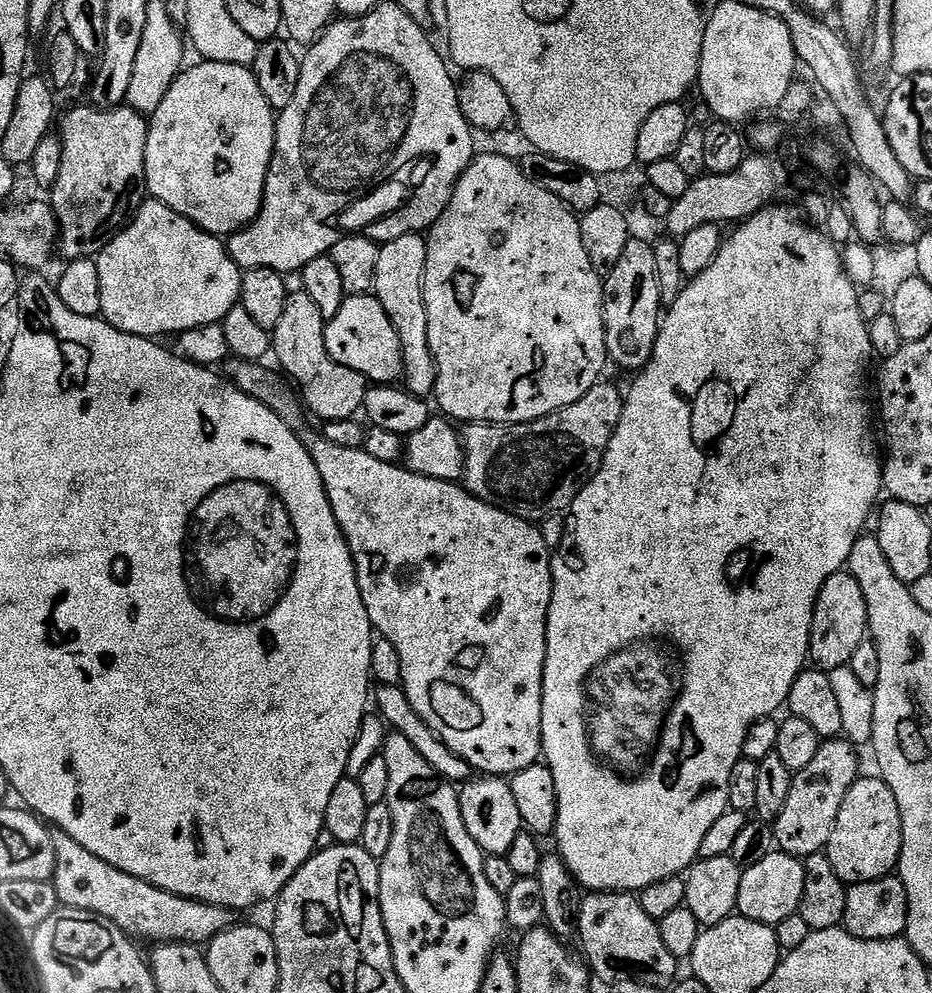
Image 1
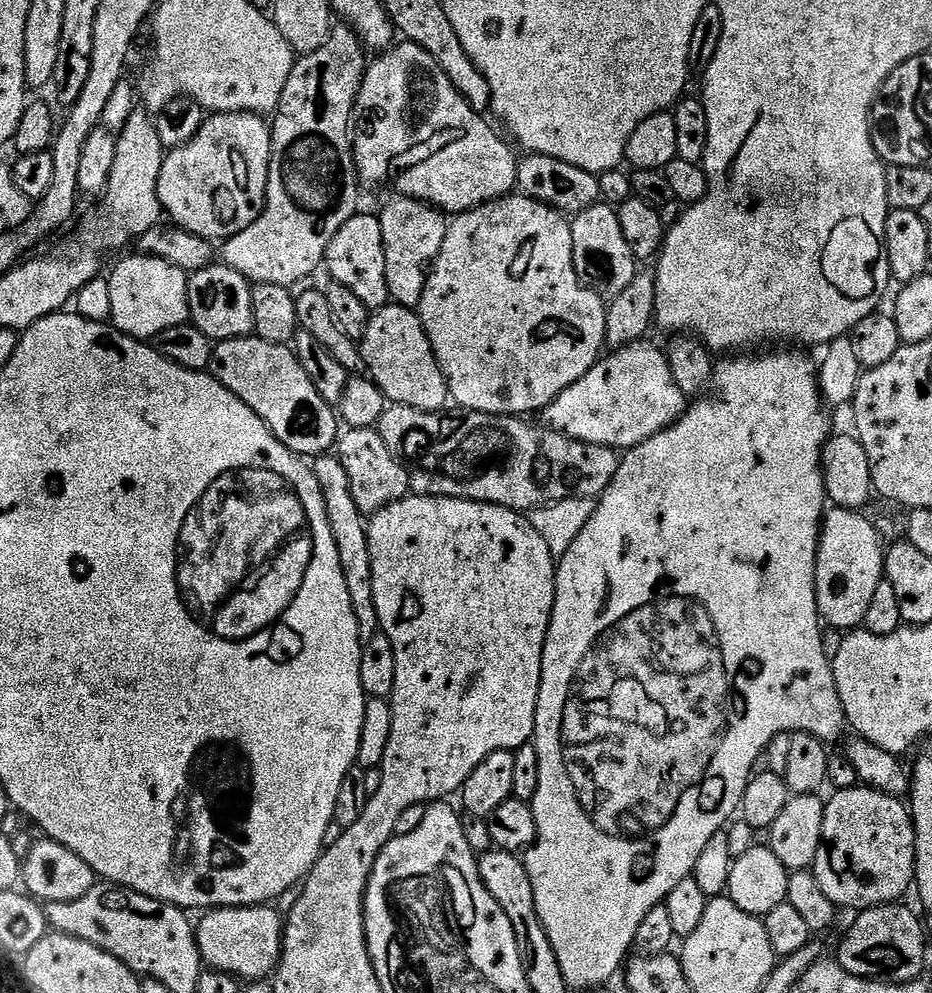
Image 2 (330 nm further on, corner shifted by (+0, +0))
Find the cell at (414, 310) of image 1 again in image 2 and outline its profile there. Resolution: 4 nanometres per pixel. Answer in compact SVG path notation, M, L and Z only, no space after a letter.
M395 199L378 212L386 250L386 286L395 303L416 310L428 281L426 270L431 269L436 255L442 250L449 221L445 213L423 200Z

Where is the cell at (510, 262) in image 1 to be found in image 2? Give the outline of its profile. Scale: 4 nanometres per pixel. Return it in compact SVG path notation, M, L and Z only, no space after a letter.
M509 194L501 200L492 200L480 208L470 212L459 213L449 223L446 238L442 242L442 250L436 255L430 271L427 273L428 281L420 299L420 321L430 338L430 346L436 352L442 374L448 383L448 394L453 401L461 405L461 409L469 412L485 412L491 416L518 416L523 417L524 412L543 413L544 409L562 394L574 382L578 382L596 361L601 359L606 348L604 335L606 334L606 314L608 313L605 301L598 294L594 294L580 281L574 270L574 238L569 217L563 212L555 212L550 206L532 200L523 194Z

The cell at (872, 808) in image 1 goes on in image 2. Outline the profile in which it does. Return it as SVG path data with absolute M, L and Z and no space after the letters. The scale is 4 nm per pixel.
M855 787L827 797L822 842L814 865L818 886L840 910L863 910L899 901L916 879L916 831L909 805L873 788Z

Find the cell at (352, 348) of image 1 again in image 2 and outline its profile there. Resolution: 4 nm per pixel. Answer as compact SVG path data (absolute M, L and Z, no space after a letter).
M390 302L384 308L377 308L369 315L366 334L359 340L360 353L368 367L367 375L382 390L385 401L392 404L405 404L423 412L443 413L450 404L448 383L440 369L435 350L430 346L430 338L420 321L419 311L403 308L400 304Z

